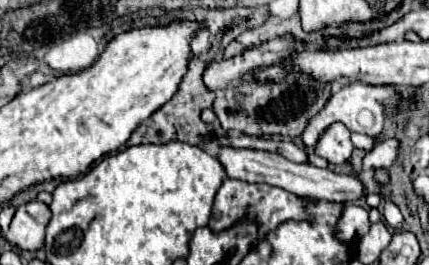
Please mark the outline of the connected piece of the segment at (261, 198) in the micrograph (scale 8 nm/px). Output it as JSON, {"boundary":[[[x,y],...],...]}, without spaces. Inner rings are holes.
{"boundary":[[[224,179],[222,187],[216,193],[208,227],[210,227],[212,233],[222,233],[222,231],[230,229],[232,225],[236,225],[238,221],[254,221],[258,225],[258,239],[252,243],[252,249],[256,249],[256,245],[260,241],[264,241],[270,231],[274,231],[278,225],[282,225],[286,221],[294,219],[294,221],[312,223],[314,217],[308,213],[310,203],[318,203],[318,199],[298,197],[294,193],[286,193],[284,189],[278,189],[278,187],[272,187],[272,185],[246,183],[246,181],[238,181],[238,179]]]}

